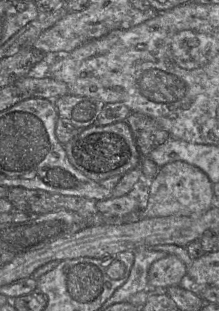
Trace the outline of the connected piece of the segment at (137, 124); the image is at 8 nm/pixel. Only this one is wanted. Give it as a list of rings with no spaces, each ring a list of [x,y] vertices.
[[[131,112],[125,122],[132,131],[142,157],[147,157],[152,150],[171,137],[156,121],[144,114]]]

